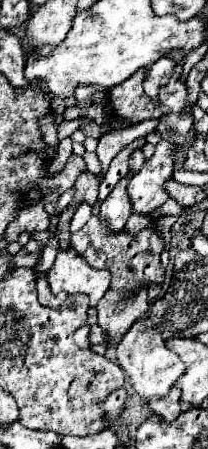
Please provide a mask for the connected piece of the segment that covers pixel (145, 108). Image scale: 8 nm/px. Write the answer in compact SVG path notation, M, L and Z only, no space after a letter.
M135 71L129 79L125 79L121 85L115 85L111 89L109 103L115 115L121 115L131 123L161 117L159 107L143 93L143 87L141 87L143 79L145 79L145 73Z

